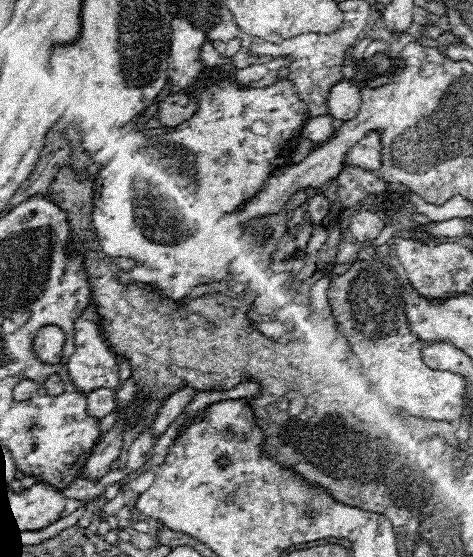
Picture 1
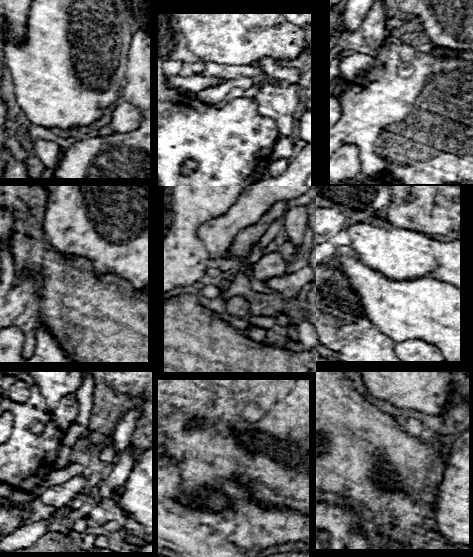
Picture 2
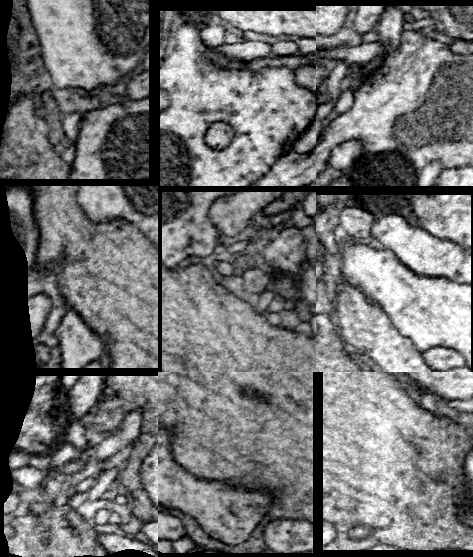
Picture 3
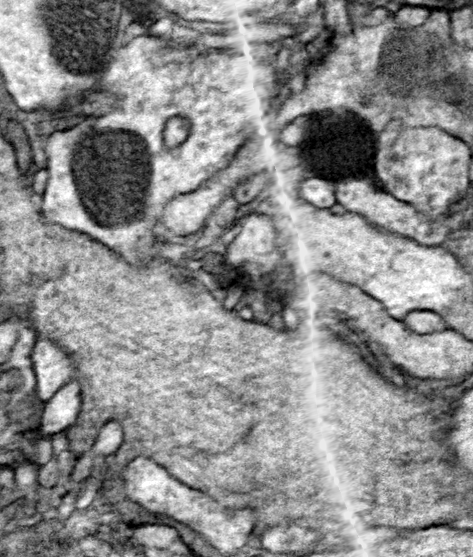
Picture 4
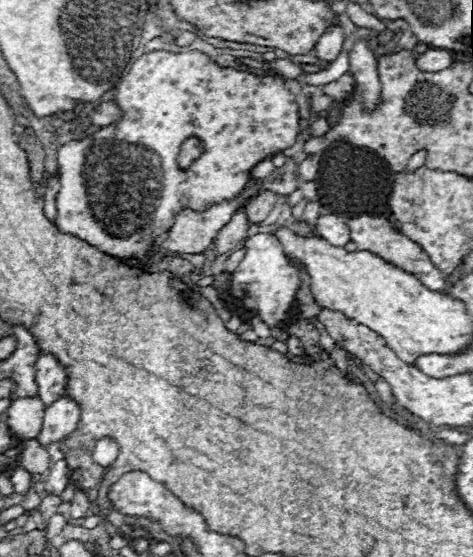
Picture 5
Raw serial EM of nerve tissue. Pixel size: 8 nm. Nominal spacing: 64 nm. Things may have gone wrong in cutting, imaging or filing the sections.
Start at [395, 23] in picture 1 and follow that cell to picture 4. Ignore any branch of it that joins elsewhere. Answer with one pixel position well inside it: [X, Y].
[335, 5]

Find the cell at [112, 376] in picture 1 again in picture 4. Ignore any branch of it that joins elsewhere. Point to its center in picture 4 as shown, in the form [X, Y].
[54, 369]

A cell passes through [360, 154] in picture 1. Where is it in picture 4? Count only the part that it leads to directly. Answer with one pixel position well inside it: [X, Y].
[292, 136]

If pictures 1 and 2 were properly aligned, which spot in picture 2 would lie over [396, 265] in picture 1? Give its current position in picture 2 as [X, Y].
[358, 256]

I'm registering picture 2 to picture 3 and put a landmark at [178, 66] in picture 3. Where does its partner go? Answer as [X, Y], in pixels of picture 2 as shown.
[140, 79]

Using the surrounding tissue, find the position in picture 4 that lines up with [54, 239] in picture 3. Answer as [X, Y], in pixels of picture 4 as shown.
[20, 262]

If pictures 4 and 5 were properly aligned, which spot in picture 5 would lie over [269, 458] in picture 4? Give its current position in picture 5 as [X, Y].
[265, 479]

